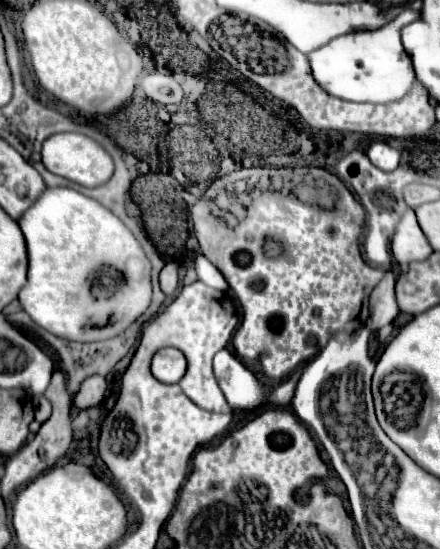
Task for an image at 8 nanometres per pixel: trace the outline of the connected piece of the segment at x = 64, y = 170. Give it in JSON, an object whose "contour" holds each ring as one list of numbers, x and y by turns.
{"contour":[[58,133,48,137,48,141,44,141,42,145,42,163,50,173,66,177,82,187,104,185,114,173,114,161,108,151,82,133]]}

